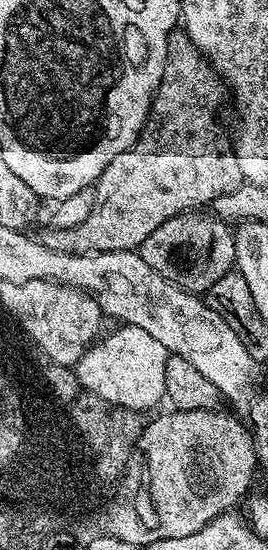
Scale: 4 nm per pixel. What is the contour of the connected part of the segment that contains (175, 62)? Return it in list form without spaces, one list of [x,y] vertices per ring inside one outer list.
[[[174,29],[168,40],[168,56],[164,64],[164,76],[160,76],[160,84],[154,93],[146,122],[138,133],[138,139],[127,150],[120,152],[120,156],[116,156],[116,160],[112,160],[112,164],[108,164],[108,168],[104,168],[101,178],[96,183],[94,207],[88,216],[88,220],[84,220],[84,224],[80,224],[76,228],[64,228],[63,230],[46,228],[46,231],[40,234],[40,241],[48,248],[52,248],[52,252],[64,252],[65,254],[95,254],[96,252],[120,252],[121,250],[137,251],[144,244],[144,240],[148,240],[148,236],[152,236],[152,232],[156,232],[156,228],[160,228],[160,224],[164,224],[164,220],[175,218],[177,214],[194,212],[199,208],[209,207],[220,196],[231,194],[234,189],[243,185],[244,179],[240,172],[240,160],[236,160],[231,135],[226,135],[225,128],[218,123],[218,105],[222,102],[222,90],[224,94],[222,79],[210,67],[210,61],[198,51],[196,44],[192,44],[192,40],[186,35],[185,29]]]

